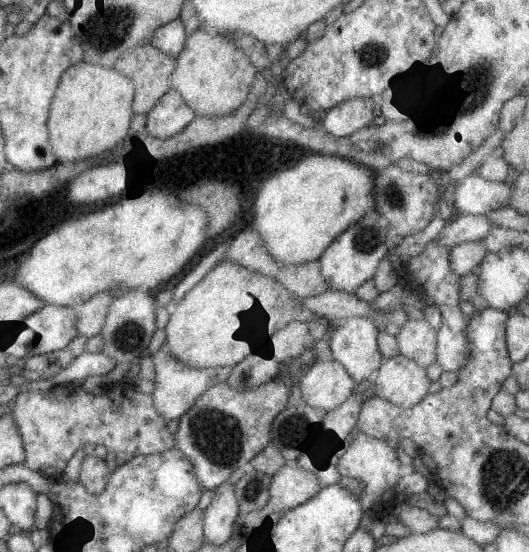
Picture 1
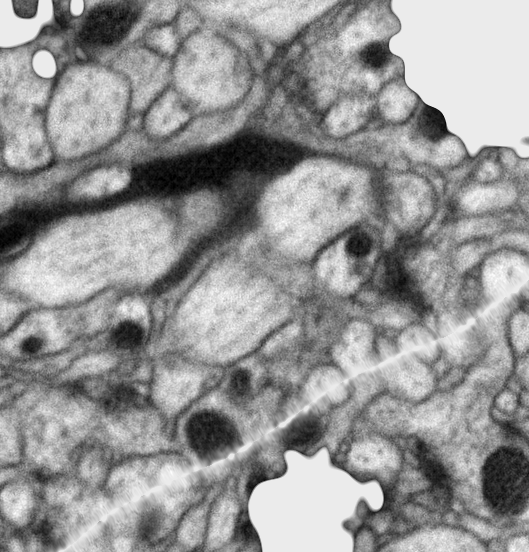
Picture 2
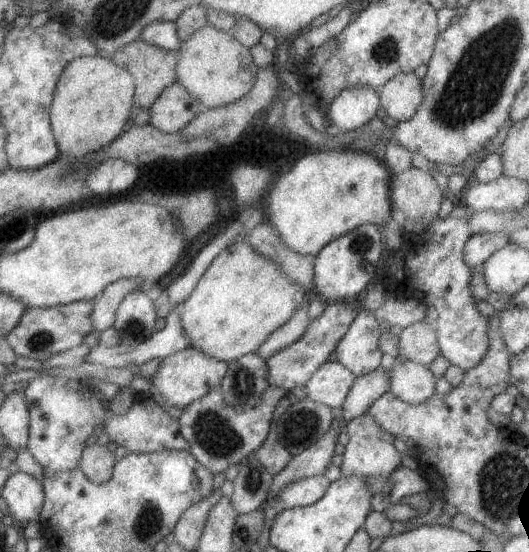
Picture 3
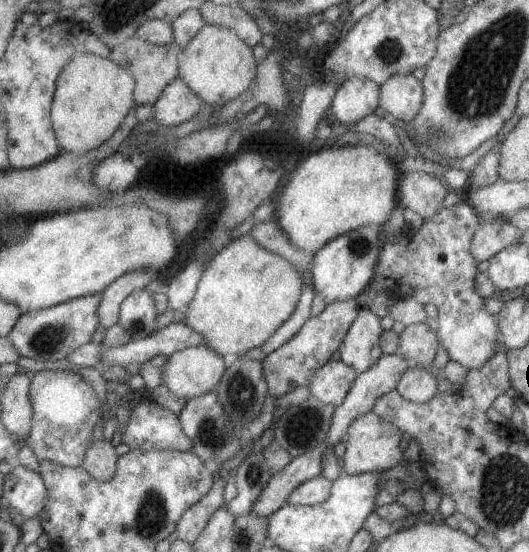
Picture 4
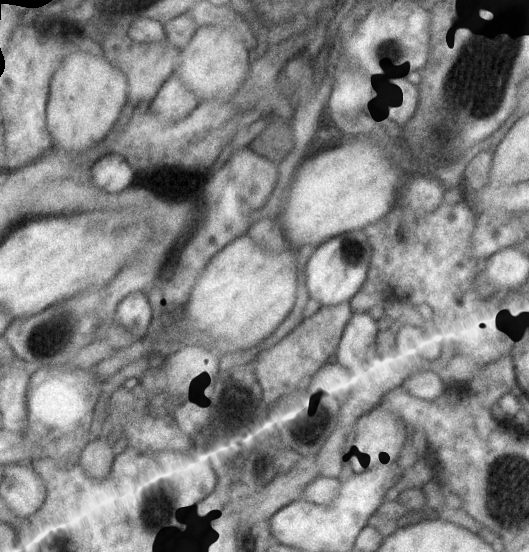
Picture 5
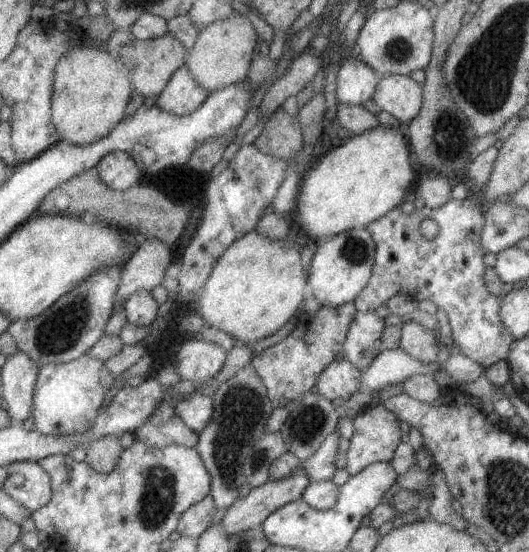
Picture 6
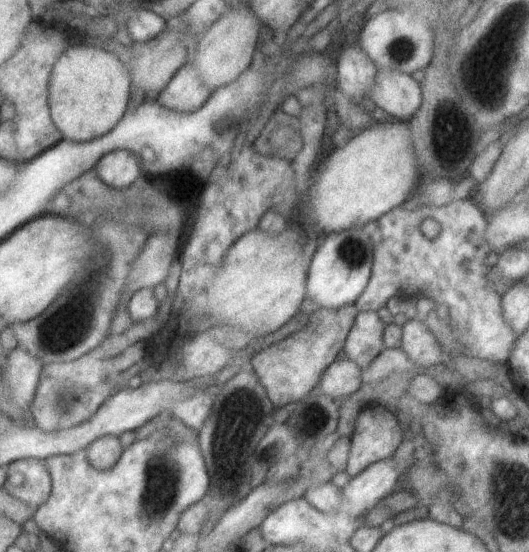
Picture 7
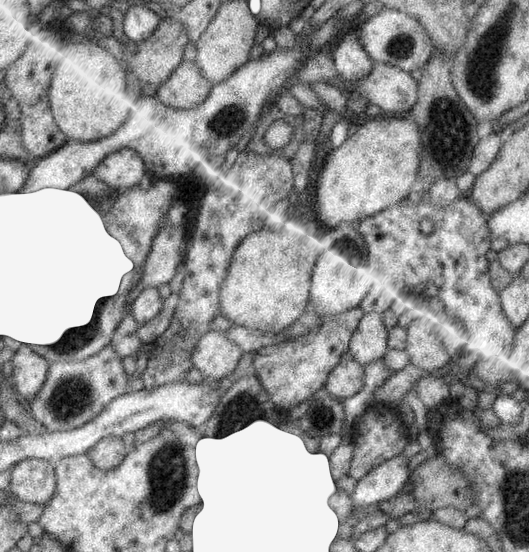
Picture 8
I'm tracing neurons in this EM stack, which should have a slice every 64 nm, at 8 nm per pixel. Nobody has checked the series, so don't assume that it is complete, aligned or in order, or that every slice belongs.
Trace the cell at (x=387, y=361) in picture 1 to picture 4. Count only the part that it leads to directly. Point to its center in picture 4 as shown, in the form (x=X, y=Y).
(x=417, y=385)

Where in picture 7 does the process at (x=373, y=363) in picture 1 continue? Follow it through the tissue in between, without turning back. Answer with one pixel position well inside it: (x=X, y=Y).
(x=364, y=343)

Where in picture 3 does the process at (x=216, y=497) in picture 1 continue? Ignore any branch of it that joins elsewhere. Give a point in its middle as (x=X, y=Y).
(x=215, y=545)

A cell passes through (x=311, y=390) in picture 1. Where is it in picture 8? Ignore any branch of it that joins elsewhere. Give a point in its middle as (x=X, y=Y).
(x=346, y=379)

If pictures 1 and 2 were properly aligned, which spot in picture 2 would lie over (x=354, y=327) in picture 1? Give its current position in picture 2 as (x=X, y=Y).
(x=350, y=329)

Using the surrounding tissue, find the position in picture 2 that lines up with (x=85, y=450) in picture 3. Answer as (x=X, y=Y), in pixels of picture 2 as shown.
(x=81, y=452)

